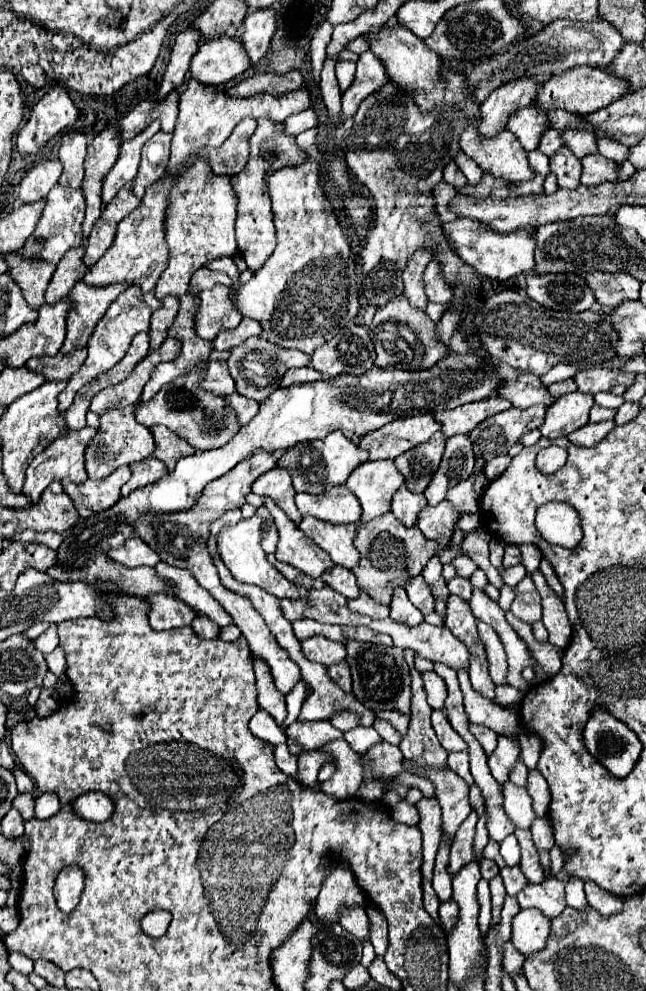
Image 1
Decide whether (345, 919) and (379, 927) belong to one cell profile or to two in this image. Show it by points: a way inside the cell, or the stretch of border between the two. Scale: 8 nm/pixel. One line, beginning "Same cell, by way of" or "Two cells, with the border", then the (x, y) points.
Two cells, with the border (365, 909), (369, 918), (369, 940)

